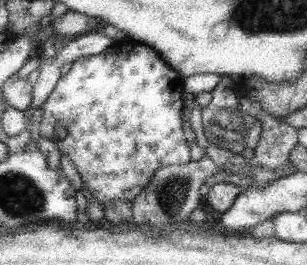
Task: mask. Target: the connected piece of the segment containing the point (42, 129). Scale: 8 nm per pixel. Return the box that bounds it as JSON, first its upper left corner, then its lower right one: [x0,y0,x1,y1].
[38,39,189,207]

